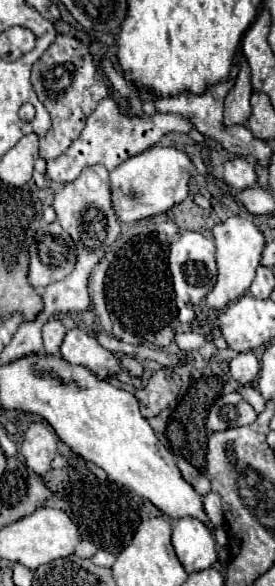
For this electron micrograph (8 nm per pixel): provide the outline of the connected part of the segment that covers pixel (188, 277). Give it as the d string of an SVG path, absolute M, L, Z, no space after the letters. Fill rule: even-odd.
M183 232L179 240L175 240L169 246L169 270L173 276L173 288L179 300L185 304L201 304L201 300L213 290L215 278L217 278L217 266L215 266L215 242L211 238L205 238L199 232Z

